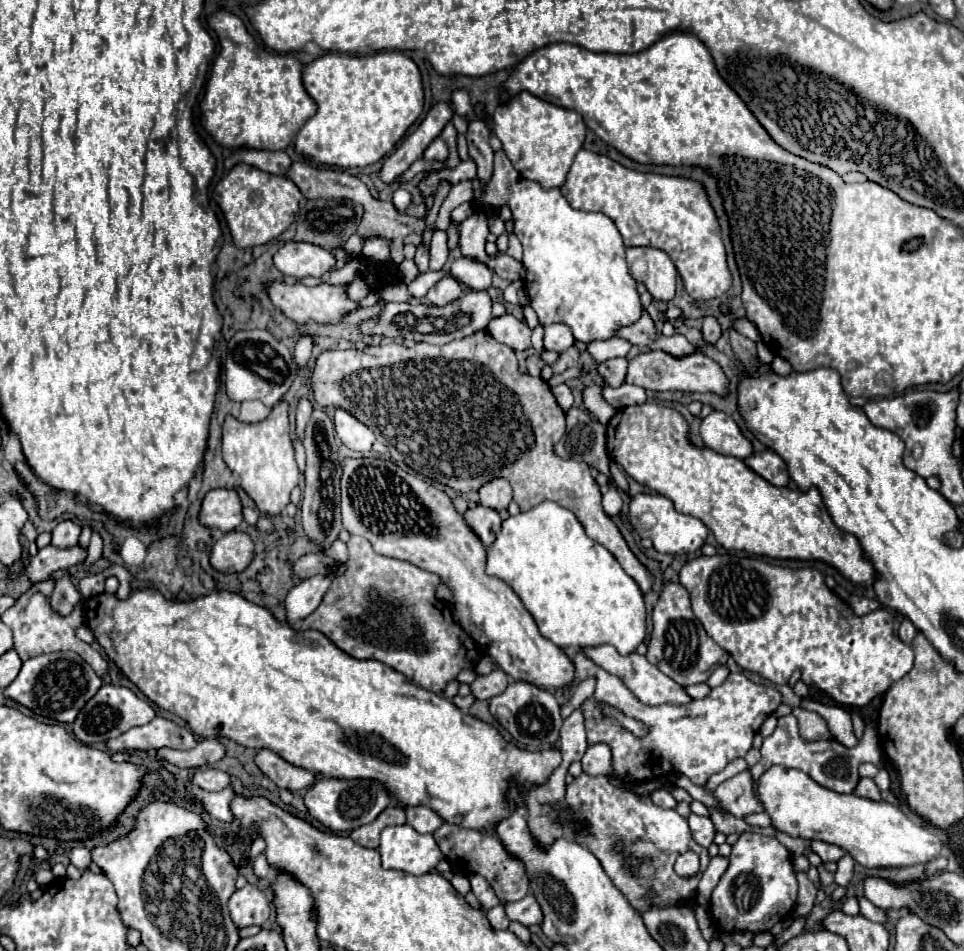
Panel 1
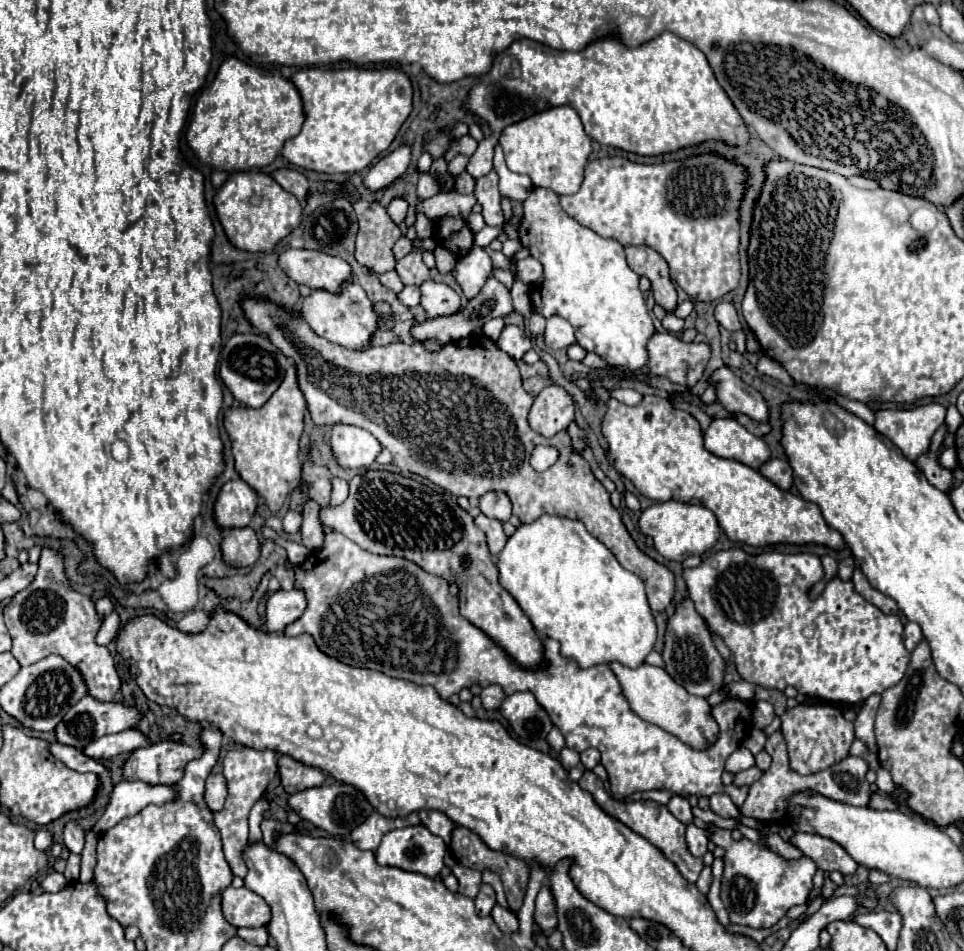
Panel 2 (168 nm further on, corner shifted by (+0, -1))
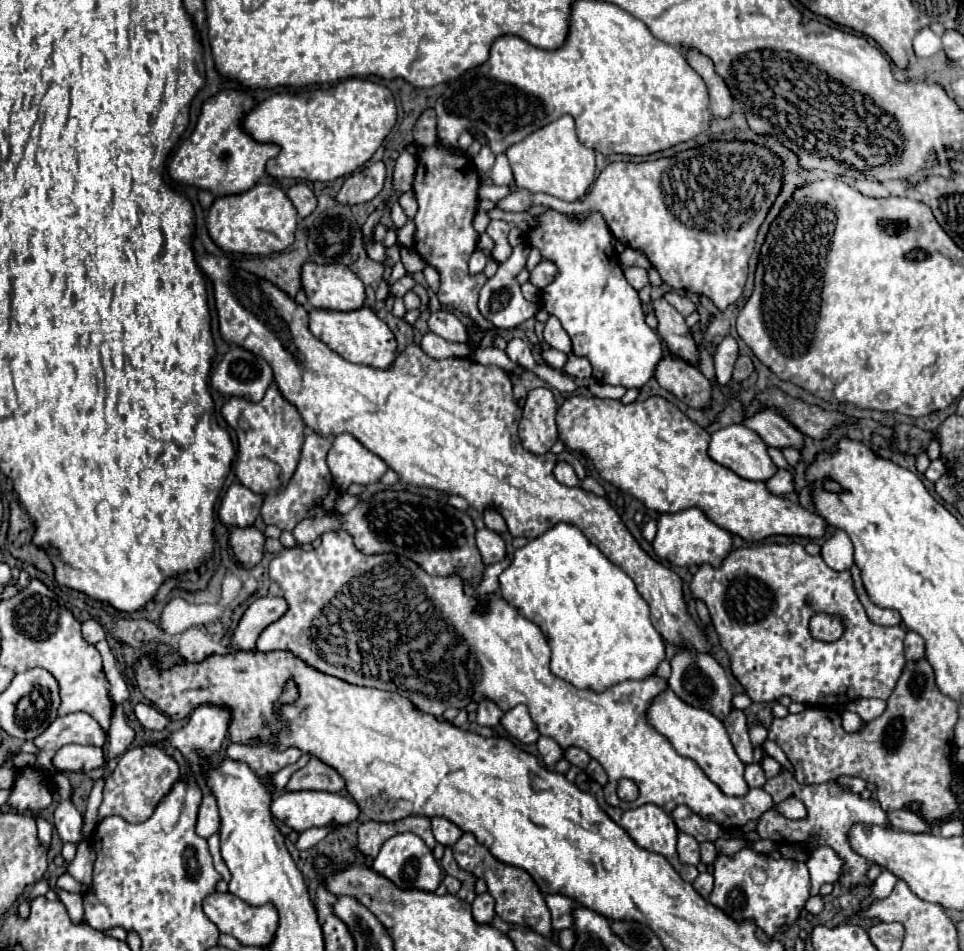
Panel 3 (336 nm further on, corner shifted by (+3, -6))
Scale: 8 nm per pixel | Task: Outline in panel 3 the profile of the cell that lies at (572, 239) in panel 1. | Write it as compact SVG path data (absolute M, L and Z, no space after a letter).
M549 209L539 217L539 225L527 231L527 245L541 249L543 259L549 259L559 267L559 275L541 291L543 307L555 315L563 329L569 333L573 341L573 353L589 359L593 365L593 379L607 385L621 385L625 389L643 387L655 375L655 367L663 357L663 347L657 331L645 323L637 291L627 283L623 275L617 253L611 245L611 231L603 215L591 211L585 219L577 219Z

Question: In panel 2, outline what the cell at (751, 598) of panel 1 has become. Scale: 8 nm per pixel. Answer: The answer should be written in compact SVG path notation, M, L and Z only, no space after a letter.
M732 548L732 550L722 550L722 552L716 552L716 554L708 556L696 568L684 568L682 576L686 580L688 594L690 594L690 600L694 602L694 606L696 606L696 612L704 618L706 626L710 628L710 632L720 636L724 640L724 644L732 650L736 670L738 670L738 674L746 682L760 684L764 688L776 688L776 690L784 690L786 686L794 686L800 694L806 694L806 696L820 696L820 698L830 700L830 702L842 702L842 704L852 704L854 706L858 702L864 702L872 694L882 694L886 688L898 684L902 680L902 676L906 674L910 652L904 648L904 642L902 642L902 628L904 626L902 626L902 622L900 622L900 618L896 614L880 612L876 606L872 606L860 594L854 592L852 582L842 582L840 578L834 578L830 584L826 584L826 588L822 590L822 594L818 598L814 598L814 600L810 598L810 594L808 594L810 588L824 578L822 562L814 554L778 554L778 552L766 552L766 554L750 556L744 550L740 550L740 548Z

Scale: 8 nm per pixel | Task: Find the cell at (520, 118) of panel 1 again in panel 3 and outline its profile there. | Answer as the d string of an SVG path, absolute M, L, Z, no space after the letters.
M563 115L557 121L537 129L521 143L511 145L505 155L511 163L517 187L533 193L547 193L571 203L583 199L595 181L595 151L579 143L571 115Z

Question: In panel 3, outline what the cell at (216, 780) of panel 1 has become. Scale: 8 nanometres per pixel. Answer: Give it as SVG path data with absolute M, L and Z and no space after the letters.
M205 795L201 809L199 809L199 817L197 817L197 835L203 839L209 839L217 831L219 831L217 803L215 803L213 795Z

